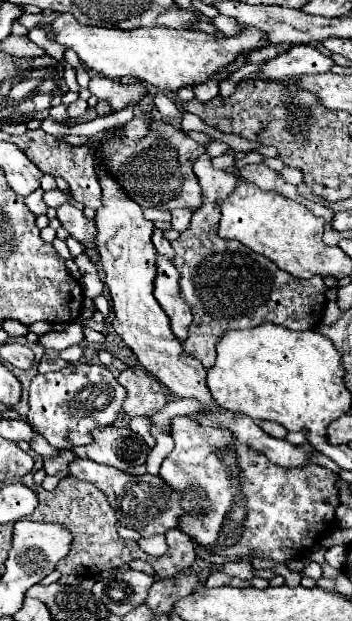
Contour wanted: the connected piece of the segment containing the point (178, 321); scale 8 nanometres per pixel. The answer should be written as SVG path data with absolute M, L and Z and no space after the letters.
M158 256L158 274L156 274L156 288L154 296L160 302L162 310L170 318L170 328L174 336L184 342L188 336L188 328L192 324L192 312L190 306L182 300L180 288L178 288L178 270L168 258Z

